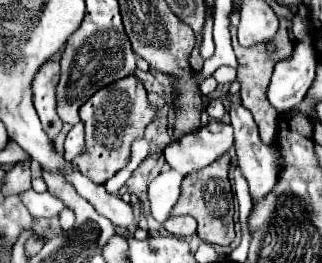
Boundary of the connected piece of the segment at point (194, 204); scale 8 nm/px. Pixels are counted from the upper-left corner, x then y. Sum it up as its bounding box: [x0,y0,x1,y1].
[171,155,235,245]

